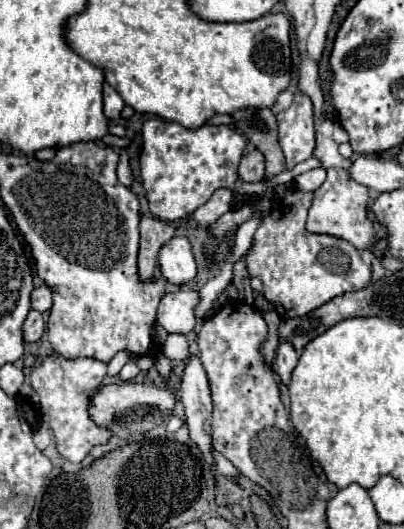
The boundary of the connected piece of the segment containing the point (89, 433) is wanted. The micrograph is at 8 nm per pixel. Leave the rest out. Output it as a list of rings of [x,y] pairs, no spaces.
[[[51,355],[43,359],[39,367],[31,373],[31,385],[41,397],[41,405],[45,413],[51,413],[49,427],[57,439],[57,451],[61,457],[71,463],[81,463],[91,447],[109,441],[111,431],[99,429],[91,419],[85,407],[89,407],[89,391],[95,391],[107,373],[107,363],[97,359],[63,359],[61,355]]]

